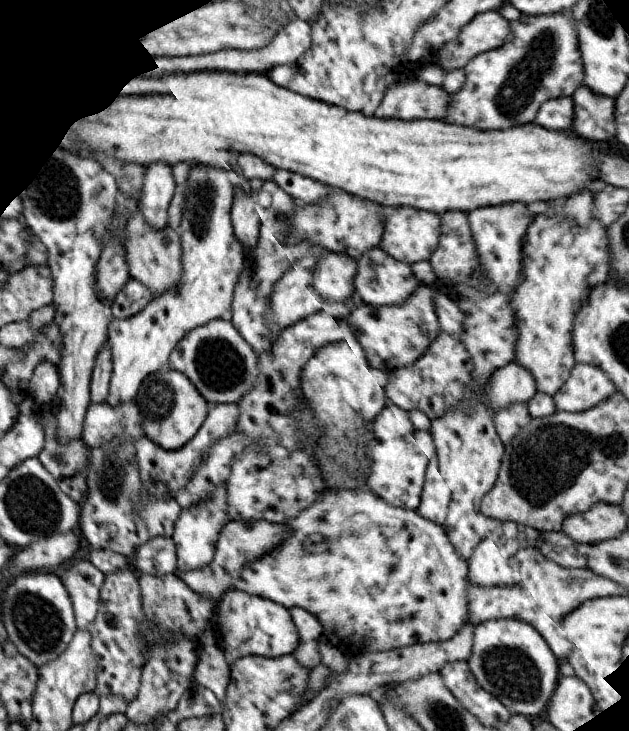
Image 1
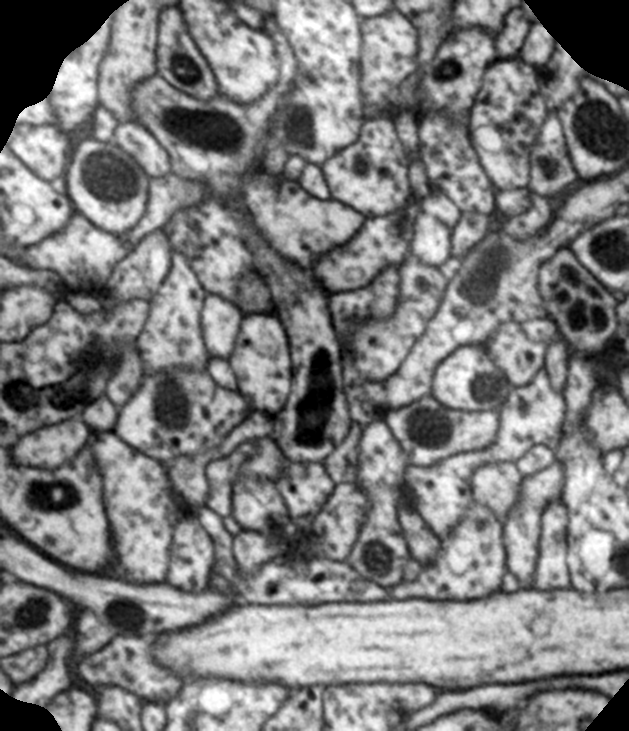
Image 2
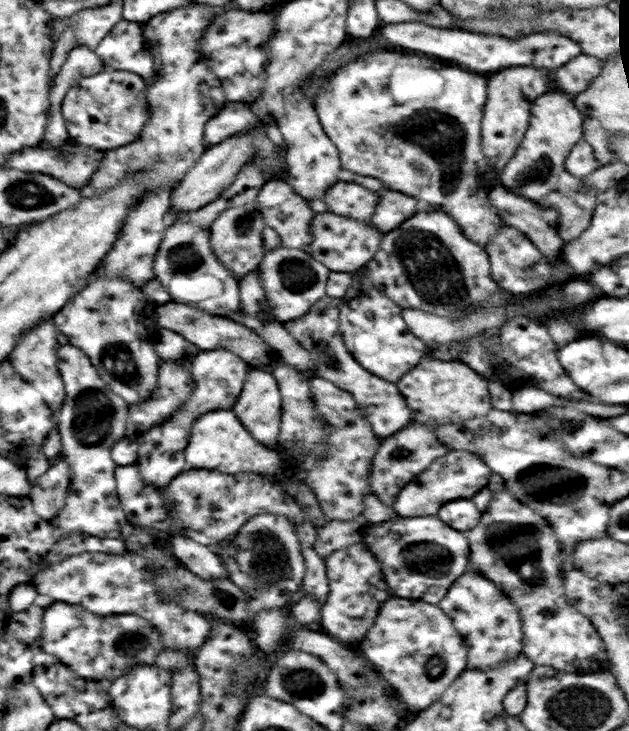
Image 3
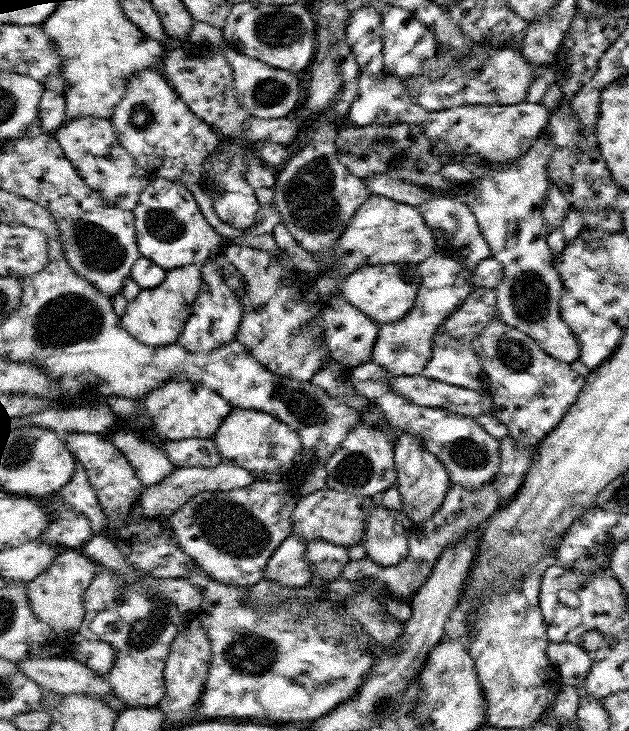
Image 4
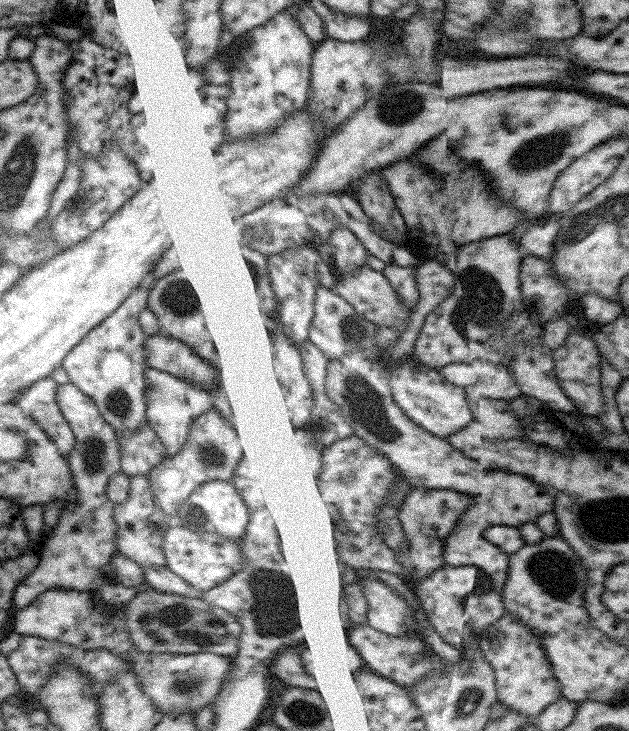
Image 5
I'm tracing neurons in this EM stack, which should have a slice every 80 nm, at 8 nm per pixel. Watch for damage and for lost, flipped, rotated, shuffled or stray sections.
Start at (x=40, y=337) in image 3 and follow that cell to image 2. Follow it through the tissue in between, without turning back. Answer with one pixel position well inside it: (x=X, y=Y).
(x=552, y=572)

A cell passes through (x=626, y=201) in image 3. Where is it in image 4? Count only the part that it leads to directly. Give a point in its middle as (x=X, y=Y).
(x=55, y=596)

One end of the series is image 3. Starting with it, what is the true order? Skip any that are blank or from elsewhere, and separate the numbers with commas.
3, 4, 5, 2, 1

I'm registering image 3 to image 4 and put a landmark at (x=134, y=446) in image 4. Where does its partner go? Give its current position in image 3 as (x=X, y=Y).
(x=501, y=367)

